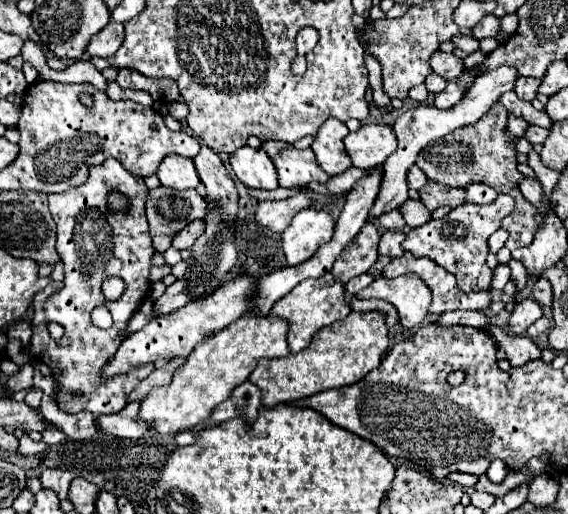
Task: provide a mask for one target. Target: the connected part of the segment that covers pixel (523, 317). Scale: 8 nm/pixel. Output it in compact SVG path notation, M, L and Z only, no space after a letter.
M522 299L516 303L512 315L510 315L510 321L508 321L508 327L510 327L510 333L514 335L524 335L524 331L542 317L542 307L534 301L534 299Z

